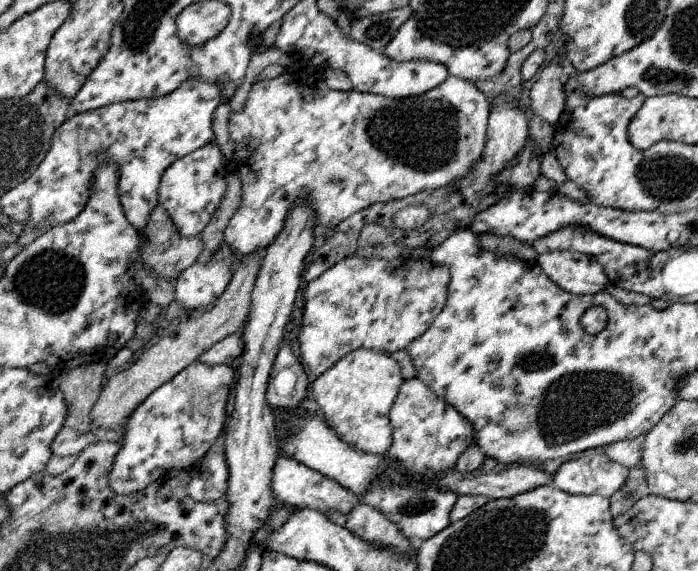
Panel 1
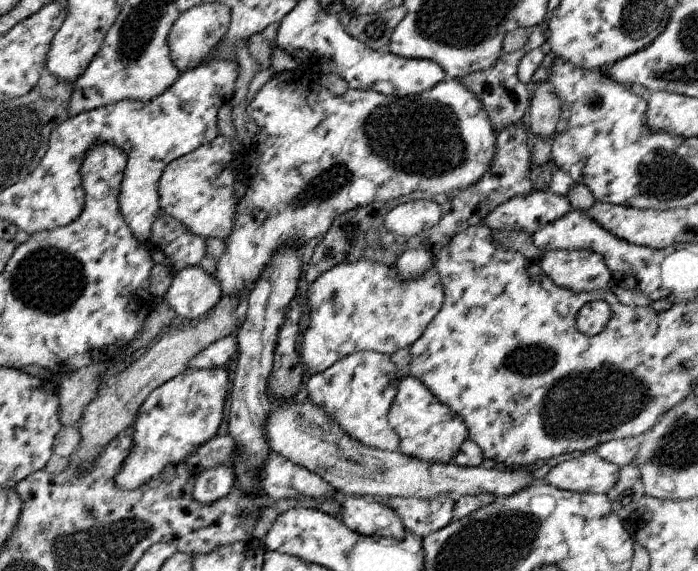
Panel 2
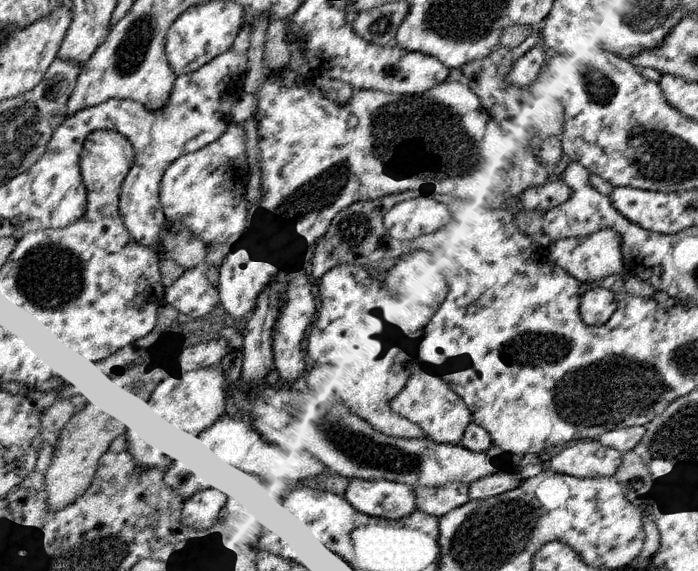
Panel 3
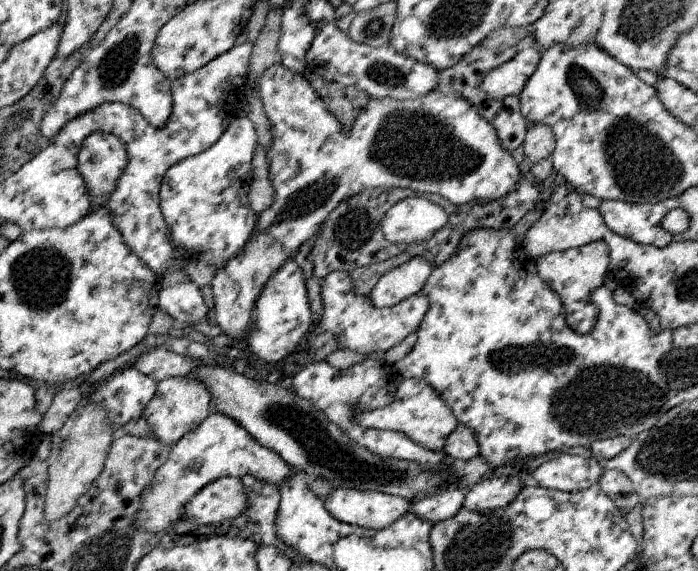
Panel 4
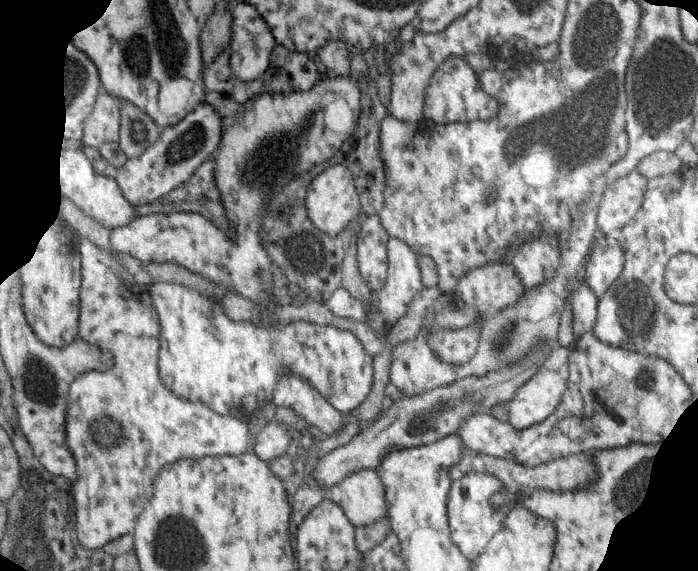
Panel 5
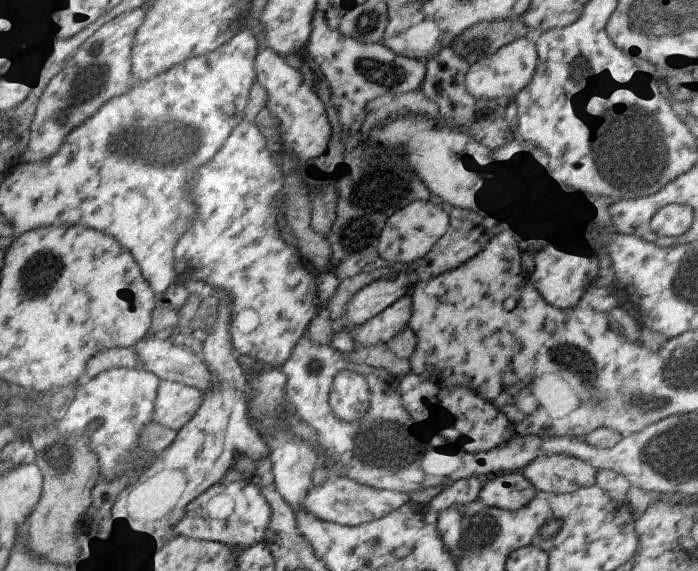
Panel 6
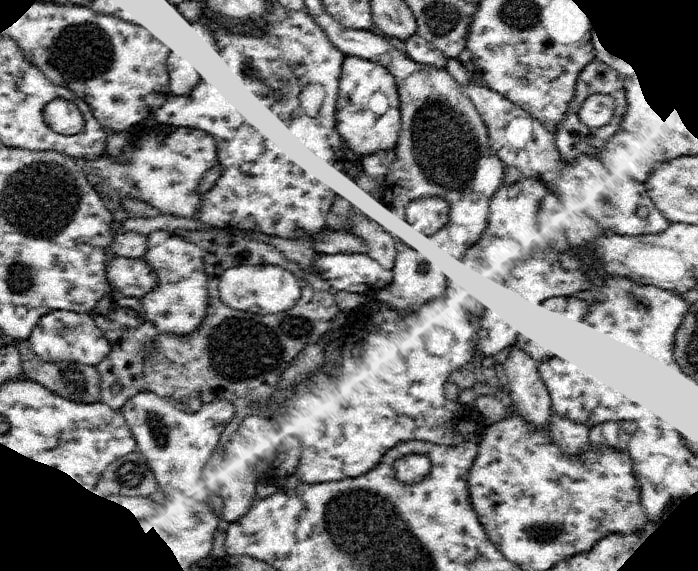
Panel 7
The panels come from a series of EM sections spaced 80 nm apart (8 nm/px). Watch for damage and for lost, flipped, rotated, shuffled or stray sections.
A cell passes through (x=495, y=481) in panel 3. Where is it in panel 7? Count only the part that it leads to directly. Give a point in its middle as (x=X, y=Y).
(x=392, y=16)

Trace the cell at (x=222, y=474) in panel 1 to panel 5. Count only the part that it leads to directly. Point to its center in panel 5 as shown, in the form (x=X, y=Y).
(x=473, y=521)

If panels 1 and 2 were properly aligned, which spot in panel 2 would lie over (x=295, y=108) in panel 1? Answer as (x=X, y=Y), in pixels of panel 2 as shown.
(x=295, y=108)

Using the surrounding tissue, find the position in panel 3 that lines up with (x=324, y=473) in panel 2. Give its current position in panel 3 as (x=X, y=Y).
(x=336, y=459)

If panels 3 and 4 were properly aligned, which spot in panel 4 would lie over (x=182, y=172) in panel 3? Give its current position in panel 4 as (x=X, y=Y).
(x=180, y=174)

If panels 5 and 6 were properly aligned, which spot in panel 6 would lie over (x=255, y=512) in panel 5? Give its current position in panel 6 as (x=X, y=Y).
(x=107, y=324)

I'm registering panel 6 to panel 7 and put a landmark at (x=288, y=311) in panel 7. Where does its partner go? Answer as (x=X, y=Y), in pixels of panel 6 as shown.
(x=374, y=239)

